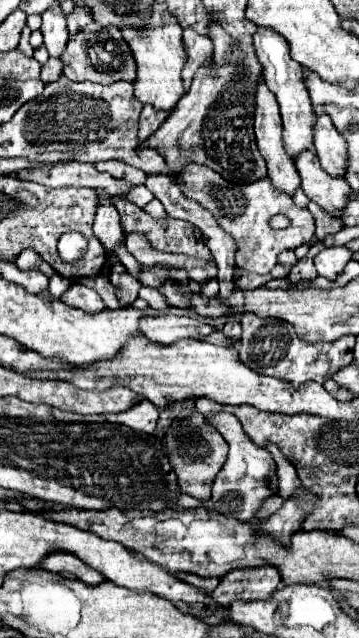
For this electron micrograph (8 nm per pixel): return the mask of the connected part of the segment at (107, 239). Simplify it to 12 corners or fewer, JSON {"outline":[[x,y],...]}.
{"outline":[[109,192],[99,196],[93,224],[107,252],[123,240],[119,212]]}

